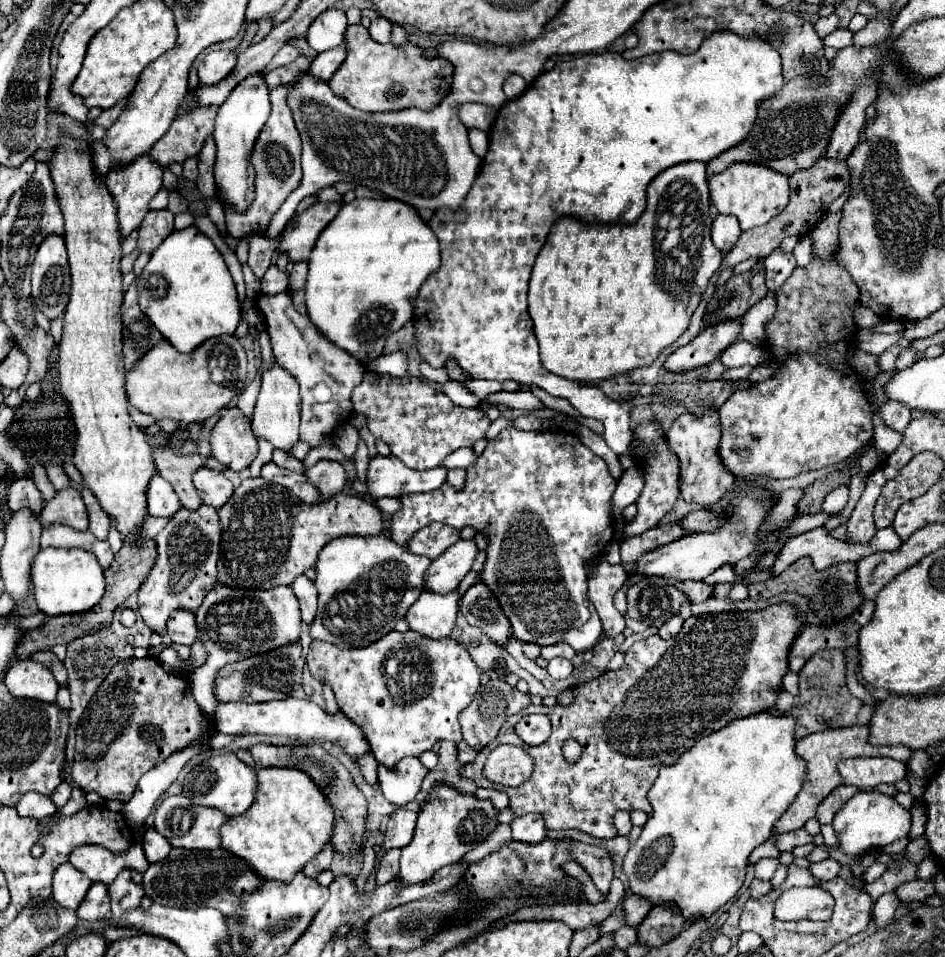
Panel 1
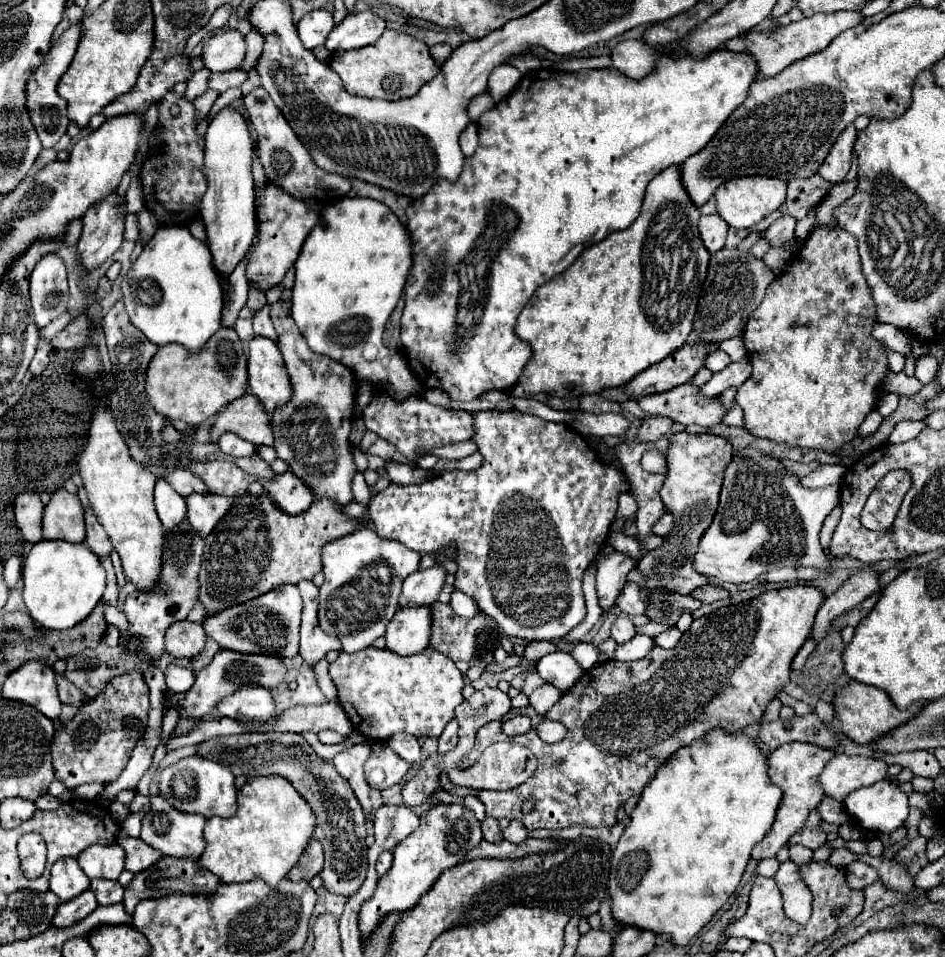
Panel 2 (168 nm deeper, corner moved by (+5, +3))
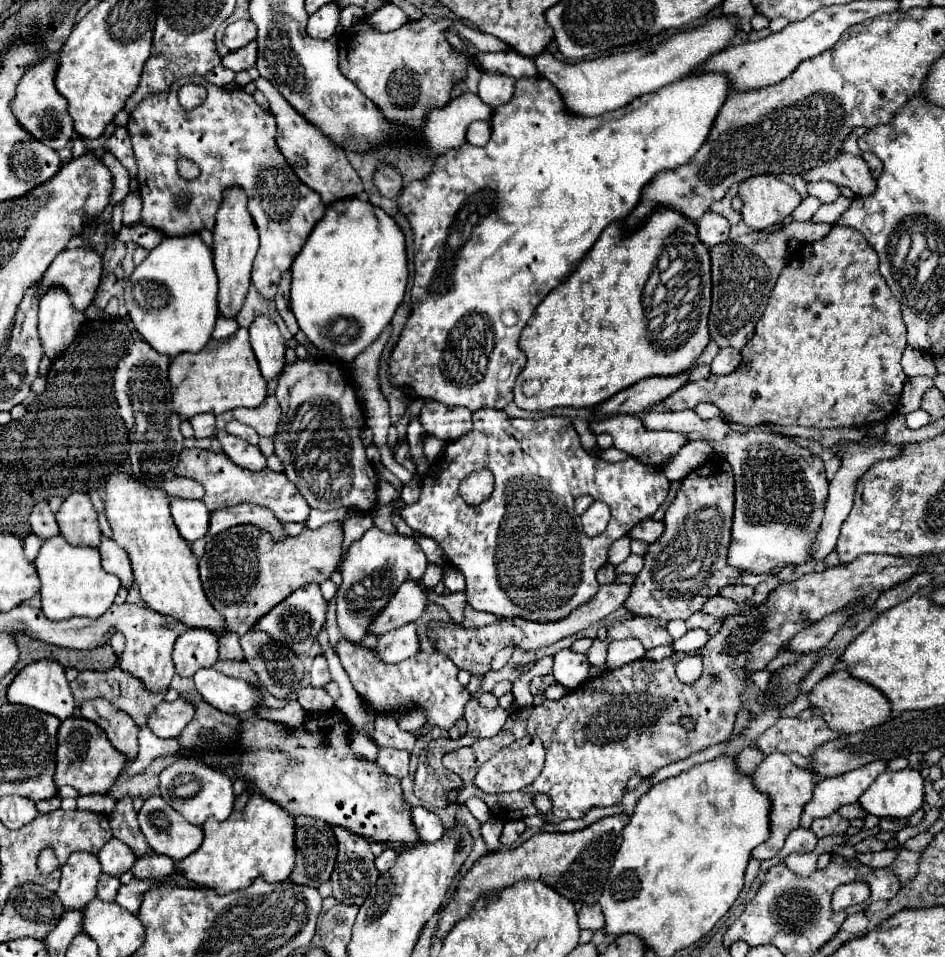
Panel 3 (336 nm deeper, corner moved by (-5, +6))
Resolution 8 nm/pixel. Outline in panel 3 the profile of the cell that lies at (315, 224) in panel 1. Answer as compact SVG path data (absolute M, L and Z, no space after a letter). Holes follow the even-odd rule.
M204 76L180 78L168 94L154 94L136 108L136 114L130 116L128 132L132 136L138 164L136 178L144 202L142 222L160 228L168 236L196 234L202 228L212 230L224 188L244 186L244 190L248 190L248 210L252 210L252 218L260 230L260 250L254 260L252 282L264 298L274 300L280 276L290 270L312 228L324 216L326 206L320 194L296 178L294 170L280 154L274 138L276 122L272 114L262 110L242 88L224 92L220 86L208 84ZM184 84L198 84L208 92L204 104L190 112L182 110L178 104L178 90ZM180 158L196 162L200 176L184 180L178 174ZM176 196L188 198L184 208L176 206Z

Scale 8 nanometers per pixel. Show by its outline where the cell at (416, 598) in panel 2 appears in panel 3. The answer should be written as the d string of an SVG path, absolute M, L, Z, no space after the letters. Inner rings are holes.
M418 580L404 582L400 590L394 594L392 602L380 612L380 618L372 624L372 634L384 634L392 628L404 626L408 622L418 620L428 606L428 588Z

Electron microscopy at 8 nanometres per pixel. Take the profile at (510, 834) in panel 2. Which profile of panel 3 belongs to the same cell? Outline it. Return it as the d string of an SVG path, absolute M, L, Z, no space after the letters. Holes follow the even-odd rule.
M510 820L504 824L504 832L502 832L502 844L514 844L518 840L518 836L524 832L524 822L522 820Z

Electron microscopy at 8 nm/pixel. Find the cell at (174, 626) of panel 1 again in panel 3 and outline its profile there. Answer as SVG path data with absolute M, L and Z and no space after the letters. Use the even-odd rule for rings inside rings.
M188 628L174 644L174 666L180 676L192 678L200 668L218 660L218 638L210 628Z

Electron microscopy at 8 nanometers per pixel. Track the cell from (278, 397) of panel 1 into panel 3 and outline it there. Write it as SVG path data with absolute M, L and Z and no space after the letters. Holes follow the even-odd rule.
M260 316L252 322L252 326L248 330L250 330L252 350L256 354L264 380L270 382L270 380L278 378L286 366L286 360L284 360L286 342L284 342L278 326L268 316Z

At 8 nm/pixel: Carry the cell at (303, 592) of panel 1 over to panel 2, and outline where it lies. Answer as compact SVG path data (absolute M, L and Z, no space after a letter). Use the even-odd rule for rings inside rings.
M312 581L298 583L300 595L304 599L302 627L300 627L300 657L306 665L314 667L326 657L328 651L340 651L340 643L318 629L318 587Z

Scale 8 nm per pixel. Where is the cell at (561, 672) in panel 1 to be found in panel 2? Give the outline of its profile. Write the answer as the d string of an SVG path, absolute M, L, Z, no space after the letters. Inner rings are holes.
M556 651L544 655L538 661L536 673L542 677L544 683L550 683L564 693L578 681L578 677L582 675L582 667L570 653Z

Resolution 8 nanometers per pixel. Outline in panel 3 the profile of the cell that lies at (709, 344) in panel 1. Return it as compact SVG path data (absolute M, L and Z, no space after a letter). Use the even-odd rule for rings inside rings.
M684 370L676 376L650 376L644 378L626 390L614 394L610 400L602 402L598 408L598 416L608 416L608 414L636 414L644 412L650 406L662 402L668 398L672 392L682 388L688 382L690 370Z

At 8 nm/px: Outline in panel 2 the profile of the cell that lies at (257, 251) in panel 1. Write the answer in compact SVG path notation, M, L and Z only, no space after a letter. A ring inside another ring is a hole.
M250 284L248 288L248 299L246 304L254 315L255 312L260 310L264 305L267 304L266 295L263 291L260 291L260 289L256 289L256 287Z

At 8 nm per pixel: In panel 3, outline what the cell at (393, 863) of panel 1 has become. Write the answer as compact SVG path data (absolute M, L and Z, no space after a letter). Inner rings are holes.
M386 848L386 850L376 858L376 868L378 868L380 872L386 872L386 870L396 862L396 858L398 858L398 852L392 850L392 848Z

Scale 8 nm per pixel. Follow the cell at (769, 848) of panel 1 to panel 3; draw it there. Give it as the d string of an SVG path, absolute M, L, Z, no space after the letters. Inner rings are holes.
M774 752L770 756L766 756L762 760L762 764L754 770L752 774L756 786L762 790L762 792L768 792L770 798L772 798L772 836L768 842L760 844L754 848L752 856L758 858L758 860L766 860L766 858L772 858L776 856L782 848L784 848L784 840L786 836L796 830L800 824L800 818L802 818L802 812L804 812L804 806L812 800L812 790L816 786L816 774L814 770L810 768L802 768L802 766L796 766L788 754L782 754L782 752Z

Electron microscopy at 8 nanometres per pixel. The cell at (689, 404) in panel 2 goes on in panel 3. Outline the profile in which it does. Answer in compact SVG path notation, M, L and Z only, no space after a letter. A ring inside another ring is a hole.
M832 226L832 230L818 242L812 244L804 244L798 254L794 254L790 258L790 264L782 270L774 290L772 290L772 298L768 300L768 306L764 310L764 314L760 316L754 336L748 340L748 344L742 348L742 364L728 376L716 376L712 374L712 378L704 378L698 382L688 382L686 386L682 386L678 392L670 394L666 400L662 400L664 408L668 410L690 410L694 406L698 406L700 402L710 402L720 408L722 414L728 414L728 418L736 424L744 424L744 426L754 426L754 424L762 424L762 422L774 422L780 426L804 426L804 428L844 428L844 426L866 426L875 422L885 421L891 417L898 408L898 400L904 388L904 382L908 380L906 374L902 372L900 366L900 358L902 352L906 348L906 330L904 330L904 322L902 322L902 314L900 314L900 302L892 296L892 292L888 290L884 278L878 272L878 254L876 250L872 250L872 246L868 244L868 240L864 238L864 234L860 234L854 228L848 226Z

